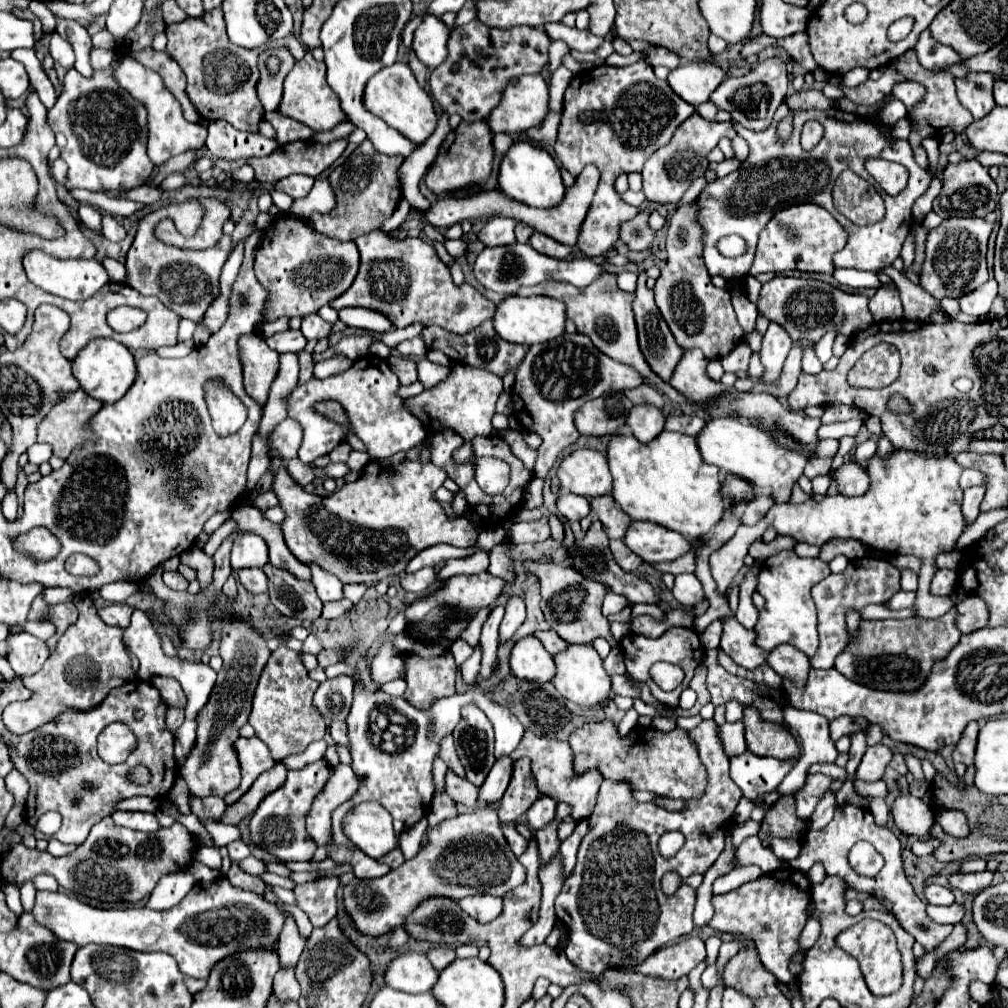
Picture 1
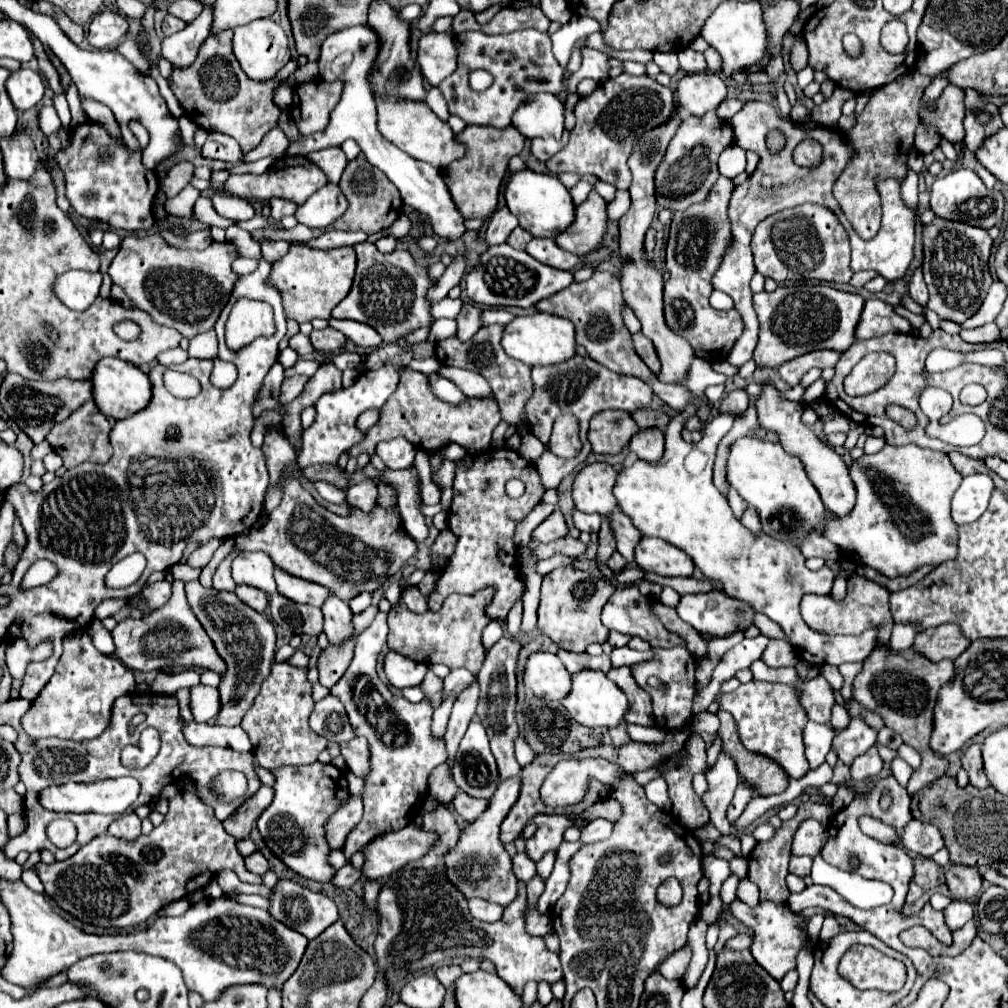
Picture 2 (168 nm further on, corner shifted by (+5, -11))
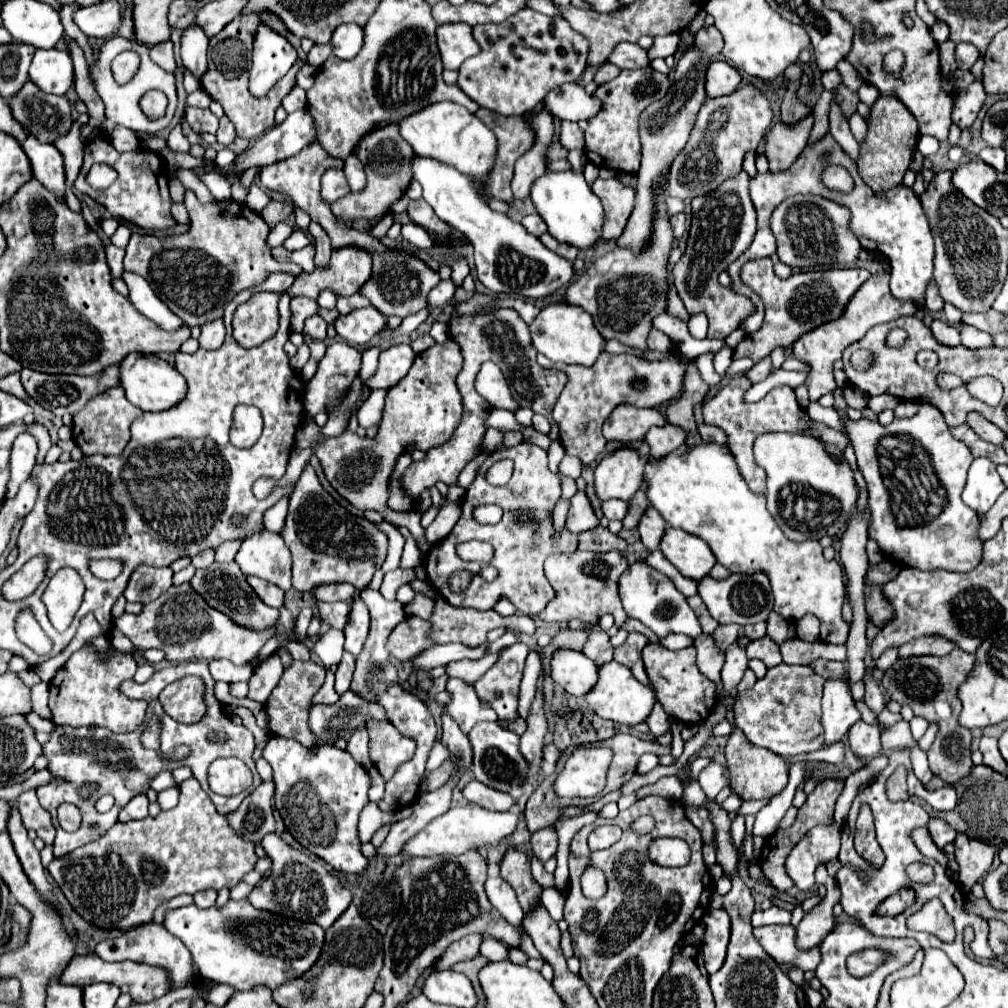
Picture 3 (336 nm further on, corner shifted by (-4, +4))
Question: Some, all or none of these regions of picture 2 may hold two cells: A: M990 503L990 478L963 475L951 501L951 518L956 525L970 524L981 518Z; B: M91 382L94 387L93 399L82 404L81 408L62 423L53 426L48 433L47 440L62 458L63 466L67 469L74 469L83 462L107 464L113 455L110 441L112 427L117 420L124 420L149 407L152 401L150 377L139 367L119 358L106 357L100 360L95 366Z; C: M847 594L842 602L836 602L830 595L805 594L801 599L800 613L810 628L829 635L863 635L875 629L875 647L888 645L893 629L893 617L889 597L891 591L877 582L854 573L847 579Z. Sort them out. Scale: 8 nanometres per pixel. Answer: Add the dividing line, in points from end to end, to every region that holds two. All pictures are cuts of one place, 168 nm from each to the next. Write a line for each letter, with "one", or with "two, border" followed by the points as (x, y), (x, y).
A: one
B: two, border (93, 398), (95, 404), (106, 415), (113, 417), (116, 421)
C: one

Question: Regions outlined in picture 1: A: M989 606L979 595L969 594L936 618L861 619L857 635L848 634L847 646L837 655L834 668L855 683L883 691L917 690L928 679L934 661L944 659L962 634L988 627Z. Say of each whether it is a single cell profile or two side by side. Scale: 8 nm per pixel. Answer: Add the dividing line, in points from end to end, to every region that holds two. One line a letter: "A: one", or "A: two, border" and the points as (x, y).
A: two, border (955, 605), (956, 625), (962, 633)

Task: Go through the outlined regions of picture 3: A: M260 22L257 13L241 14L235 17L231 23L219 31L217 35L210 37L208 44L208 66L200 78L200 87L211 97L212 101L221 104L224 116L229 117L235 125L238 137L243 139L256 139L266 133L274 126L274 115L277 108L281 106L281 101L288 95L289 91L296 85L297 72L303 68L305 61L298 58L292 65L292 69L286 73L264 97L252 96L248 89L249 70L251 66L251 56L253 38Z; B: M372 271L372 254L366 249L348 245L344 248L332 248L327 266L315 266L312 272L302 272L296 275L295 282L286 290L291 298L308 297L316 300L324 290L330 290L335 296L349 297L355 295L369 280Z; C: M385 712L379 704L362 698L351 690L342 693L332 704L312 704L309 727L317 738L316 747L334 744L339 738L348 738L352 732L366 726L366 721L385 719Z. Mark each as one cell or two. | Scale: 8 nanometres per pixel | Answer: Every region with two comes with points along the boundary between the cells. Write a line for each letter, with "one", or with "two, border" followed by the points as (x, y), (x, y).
A: one
B: one
C: one

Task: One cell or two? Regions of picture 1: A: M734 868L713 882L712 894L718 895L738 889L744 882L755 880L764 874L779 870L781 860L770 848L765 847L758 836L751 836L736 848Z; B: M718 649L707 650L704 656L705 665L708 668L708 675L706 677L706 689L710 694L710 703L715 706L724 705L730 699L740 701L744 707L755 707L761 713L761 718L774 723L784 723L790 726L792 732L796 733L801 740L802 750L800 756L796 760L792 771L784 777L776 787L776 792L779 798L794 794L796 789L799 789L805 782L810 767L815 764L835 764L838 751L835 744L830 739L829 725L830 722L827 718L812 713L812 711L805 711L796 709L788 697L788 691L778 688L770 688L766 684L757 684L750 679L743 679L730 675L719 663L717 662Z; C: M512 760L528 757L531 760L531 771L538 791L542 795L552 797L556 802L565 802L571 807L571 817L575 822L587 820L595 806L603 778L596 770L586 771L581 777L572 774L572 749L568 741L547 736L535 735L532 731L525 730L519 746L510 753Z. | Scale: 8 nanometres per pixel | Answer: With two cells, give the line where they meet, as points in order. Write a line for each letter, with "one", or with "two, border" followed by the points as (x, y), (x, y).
A: two, border (735, 867), (755, 864), (764, 873)
B: two, border (784, 690), (782, 694), (783, 702), (781, 704), (781, 716), (784, 722)
C: one

